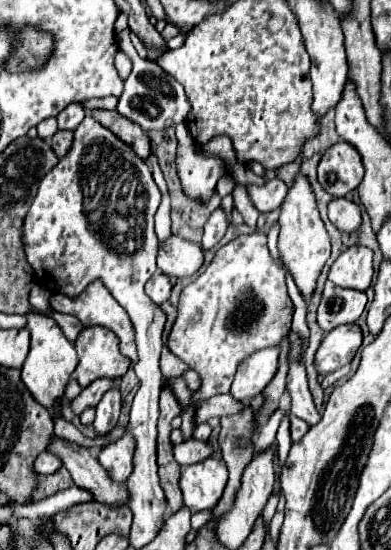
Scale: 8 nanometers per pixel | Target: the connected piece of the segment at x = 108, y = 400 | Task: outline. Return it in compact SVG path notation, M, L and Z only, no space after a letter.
M115 387L115 391L107 391L107 395L103 395L97 407L97 417L93 421L97 437L105 437L113 431L119 419L119 409L121 409L121 395L119 395L119 389Z

